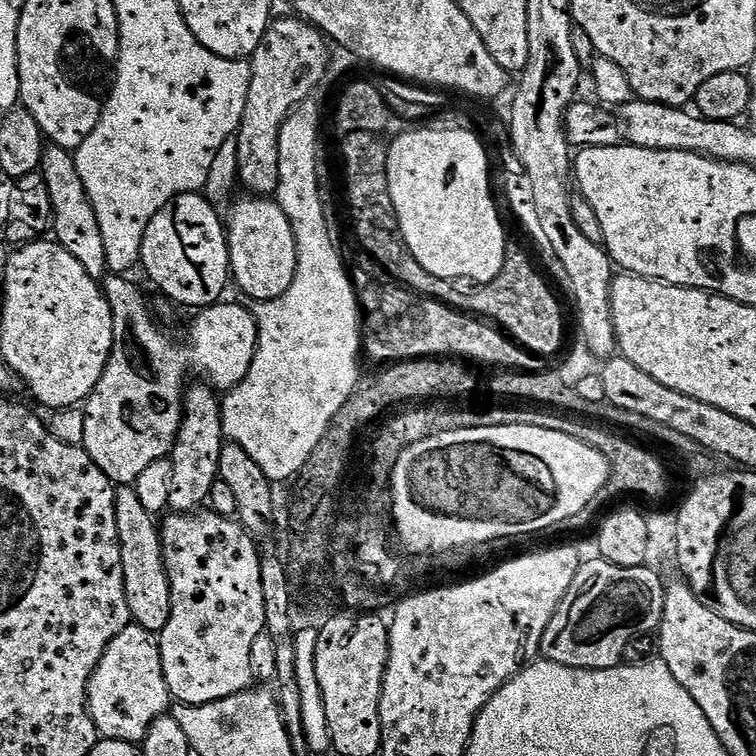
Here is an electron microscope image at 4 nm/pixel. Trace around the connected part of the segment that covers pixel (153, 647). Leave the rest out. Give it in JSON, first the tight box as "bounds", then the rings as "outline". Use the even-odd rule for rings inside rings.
{"bounds":[86,629,170,743],"outline":[[[124,629],[117,634],[108,644],[102,654],[100,665],[92,671],[88,679],[86,693],[86,712],[92,715],[99,734],[105,740],[126,741],[128,743],[141,743],[146,737],[148,725],[155,722],[160,716],[165,715],[170,708],[170,693],[164,681],[164,671],[160,661],[158,644],[148,644],[140,632],[125,632]]]}

